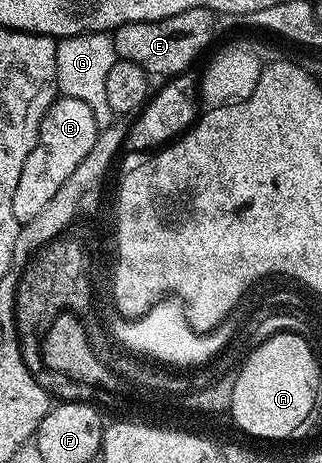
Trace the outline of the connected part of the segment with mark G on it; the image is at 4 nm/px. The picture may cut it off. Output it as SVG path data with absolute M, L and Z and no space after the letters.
M81 33L75 37L64 37L58 41L56 51L56 79L61 96L81 99L92 107L99 130L115 124L116 114L108 107L108 70L116 63L116 47L110 33Z

